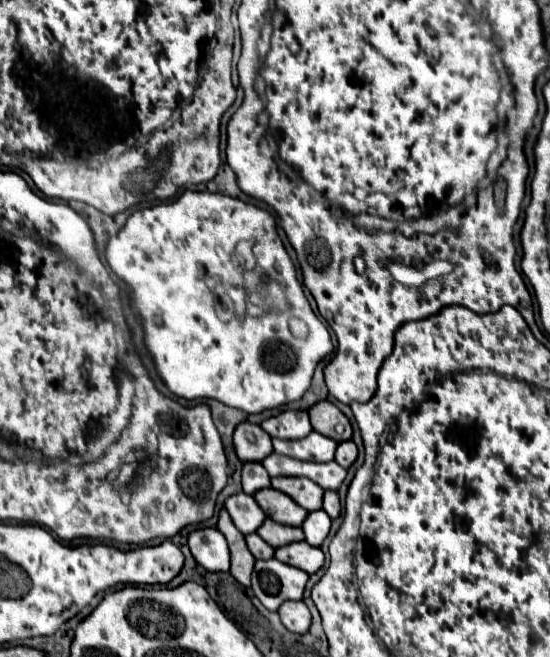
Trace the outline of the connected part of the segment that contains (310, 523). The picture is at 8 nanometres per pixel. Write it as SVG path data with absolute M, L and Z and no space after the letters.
M324 510L310 512L302 524L302 530L304 530L306 542L310 546L320 546L330 532L330 516L326 516Z

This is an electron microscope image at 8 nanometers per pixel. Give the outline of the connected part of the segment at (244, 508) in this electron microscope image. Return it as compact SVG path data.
M244 492L230 496L226 500L226 510L230 512L236 528L242 534L256 532L262 526L262 522L266 520L266 514L258 506L258 502L250 494L244 494Z

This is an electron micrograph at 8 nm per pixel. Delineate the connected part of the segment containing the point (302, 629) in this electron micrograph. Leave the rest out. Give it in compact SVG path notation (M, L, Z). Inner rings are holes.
M302 600L284 602L278 608L278 616L280 616L282 624L294 634L306 634L310 628L310 610Z

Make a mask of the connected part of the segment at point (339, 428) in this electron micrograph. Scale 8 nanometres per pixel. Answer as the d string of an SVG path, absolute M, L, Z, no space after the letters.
M318 402L314 404L310 410L310 422L312 428L336 442L344 442L352 438L352 426L348 422L348 418L332 404L332 402Z

